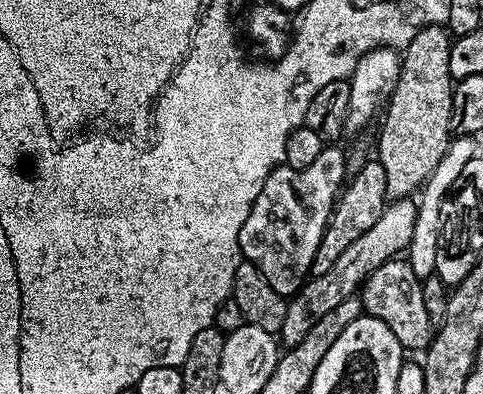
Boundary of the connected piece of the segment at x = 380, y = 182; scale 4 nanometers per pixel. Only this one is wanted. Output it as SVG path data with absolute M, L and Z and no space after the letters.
M370 159L370 161L364 162L355 173L353 170L352 176L345 182L340 196L335 200L334 211L330 215L329 223L326 224L322 242L310 268L311 274L324 275L324 271L328 271L328 267L332 267L332 263L336 263L336 259L340 259L341 253L355 239L360 239L360 235L364 235L364 231L368 231L372 227L372 223L376 223L376 219L380 219L382 210L386 208L387 204L384 167L377 159Z

